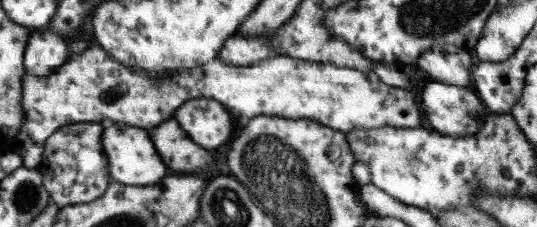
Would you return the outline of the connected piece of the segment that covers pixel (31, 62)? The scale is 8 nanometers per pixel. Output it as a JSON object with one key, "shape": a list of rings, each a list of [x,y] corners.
{"shape":[[[46,30],[30,33],[25,41],[23,68],[28,76],[49,76],[68,59],[67,44],[57,34]]]}

